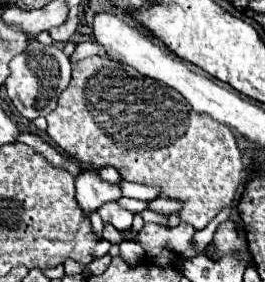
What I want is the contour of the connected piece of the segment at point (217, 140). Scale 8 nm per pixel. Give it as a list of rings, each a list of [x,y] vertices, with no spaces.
[[[93,56],[73,64],[73,80],[59,98],[55,112],[47,116],[49,138],[71,158],[91,168],[115,166],[123,180],[161,186],[163,198],[175,198],[183,204],[181,222],[189,222],[195,230],[203,230],[245,184],[245,168],[231,130],[207,114],[197,114],[189,102],[173,88],[141,76],[135,68],[125,68],[111,58]]]

